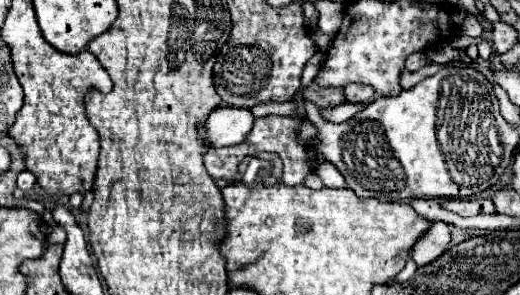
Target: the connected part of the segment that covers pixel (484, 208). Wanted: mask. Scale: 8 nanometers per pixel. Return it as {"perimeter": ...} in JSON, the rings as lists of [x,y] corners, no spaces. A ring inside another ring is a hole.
{"perimeter":[[[474,198],[474,200],[444,200],[442,206],[460,216],[476,216],[476,214],[494,214],[492,200]]]}

